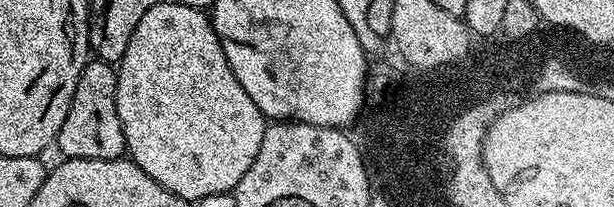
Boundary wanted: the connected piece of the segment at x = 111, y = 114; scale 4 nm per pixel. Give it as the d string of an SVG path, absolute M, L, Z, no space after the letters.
M100 60L86 61L83 72L79 76L79 84L75 88L75 96L71 108L67 112L67 120L63 120L63 128L57 133L56 149L61 149L62 159L78 158L79 160L115 160L126 153L123 124L117 111L117 71L114 63Z

